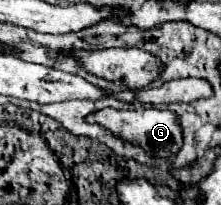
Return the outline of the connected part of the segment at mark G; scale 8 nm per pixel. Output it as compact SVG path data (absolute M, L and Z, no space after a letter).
M105 107L99 111L93 111L85 117L85 123L97 123L103 129L111 131L115 137L119 137L125 143L131 143L133 147L143 147L147 157L161 157L167 159L169 155L177 155L183 147L183 127L177 117L177 113L169 109L157 109L157 107L145 107L145 109L113 109Z

